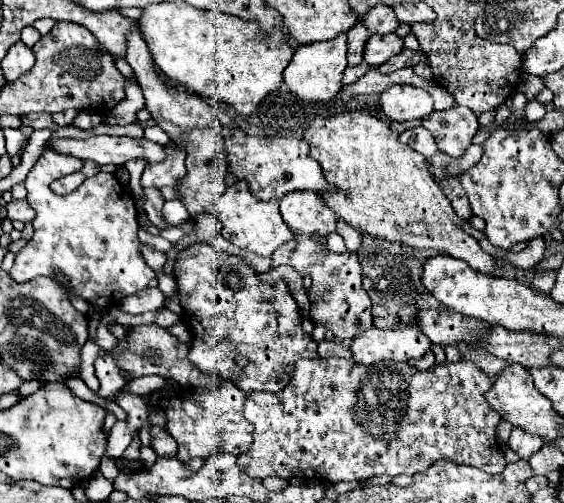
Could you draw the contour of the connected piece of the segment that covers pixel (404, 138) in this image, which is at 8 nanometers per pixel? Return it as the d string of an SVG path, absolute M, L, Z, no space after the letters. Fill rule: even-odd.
M415 126L411 130L405 130L399 138L401 138L401 142L405 142L407 146L411 146L415 152L423 154L425 158L429 158L435 152L439 152L437 144L435 144L435 138L423 126Z

